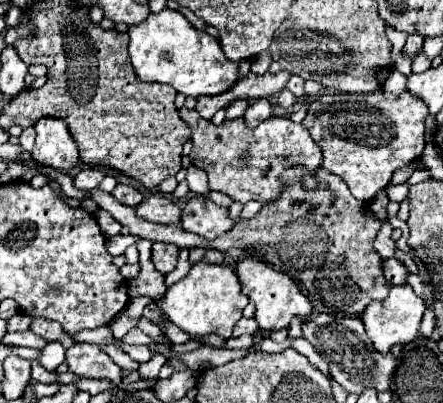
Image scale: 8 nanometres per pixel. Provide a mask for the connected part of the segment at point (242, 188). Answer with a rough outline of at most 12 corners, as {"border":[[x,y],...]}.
{"border":[[179,109],[189,160],[241,204],[279,196],[281,172],[321,150],[301,124],[271,116],[213,124]]}

